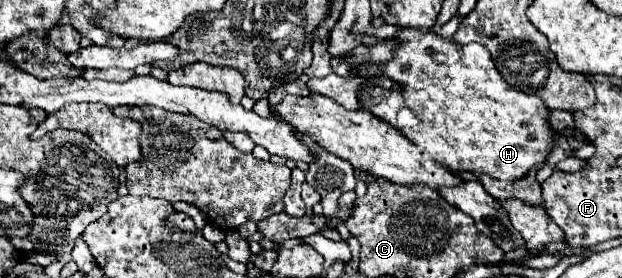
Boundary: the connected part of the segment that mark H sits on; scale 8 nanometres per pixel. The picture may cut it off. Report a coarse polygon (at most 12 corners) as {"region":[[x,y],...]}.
{"region":[[401,28],[367,110],[449,170],[515,184],[557,142],[485,46]]}

